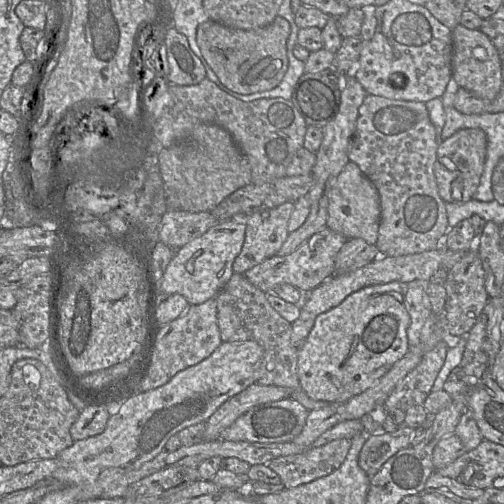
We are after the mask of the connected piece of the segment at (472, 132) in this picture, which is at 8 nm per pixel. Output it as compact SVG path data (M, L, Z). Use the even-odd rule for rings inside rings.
M480 128L461 129L440 141L434 174L438 192L445 203L463 204L471 200L484 171L487 156L487 135Z

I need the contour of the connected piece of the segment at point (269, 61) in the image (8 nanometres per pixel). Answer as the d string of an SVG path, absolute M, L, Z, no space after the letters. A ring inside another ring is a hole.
M279 15L269 25L250 30L230 28L209 19L198 25L196 41L219 80L230 90L247 95L271 90L282 81L288 68L290 31L289 22Z

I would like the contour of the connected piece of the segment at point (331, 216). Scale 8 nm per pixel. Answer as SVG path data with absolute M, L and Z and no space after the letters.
M349 161L332 184L326 227L343 235L347 240L362 238L368 244L375 245L380 215L380 196L377 188L356 163Z

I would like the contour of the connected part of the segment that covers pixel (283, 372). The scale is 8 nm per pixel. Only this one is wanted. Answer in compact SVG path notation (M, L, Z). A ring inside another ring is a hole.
M234 273L225 287L216 296L217 319L222 342L256 341L264 349L262 363L258 370L257 383L261 385L273 385L288 388L292 391L290 398L301 403L307 410L312 411L328 406L326 401L311 400L300 388L297 375L297 352L291 342L292 324L284 319L268 302L265 292L251 284L244 274Z

